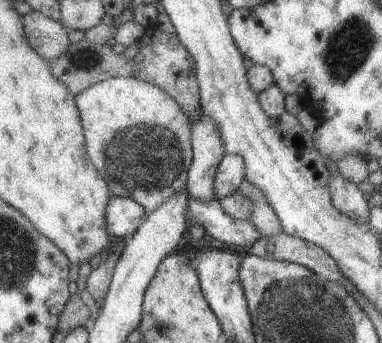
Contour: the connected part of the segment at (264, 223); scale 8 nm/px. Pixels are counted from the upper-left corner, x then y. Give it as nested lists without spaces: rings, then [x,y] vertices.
[[[246,179],[237,190],[243,197],[252,201],[250,222],[259,230],[261,237],[273,237],[283,231],[274,209],[267,203],[265,194]]]

